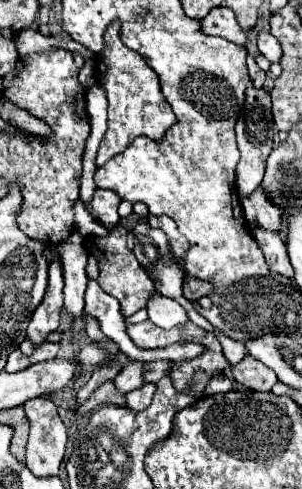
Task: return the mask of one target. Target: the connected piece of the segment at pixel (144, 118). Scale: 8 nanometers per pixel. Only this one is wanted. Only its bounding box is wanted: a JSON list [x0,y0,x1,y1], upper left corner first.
[96,21,176,167]

